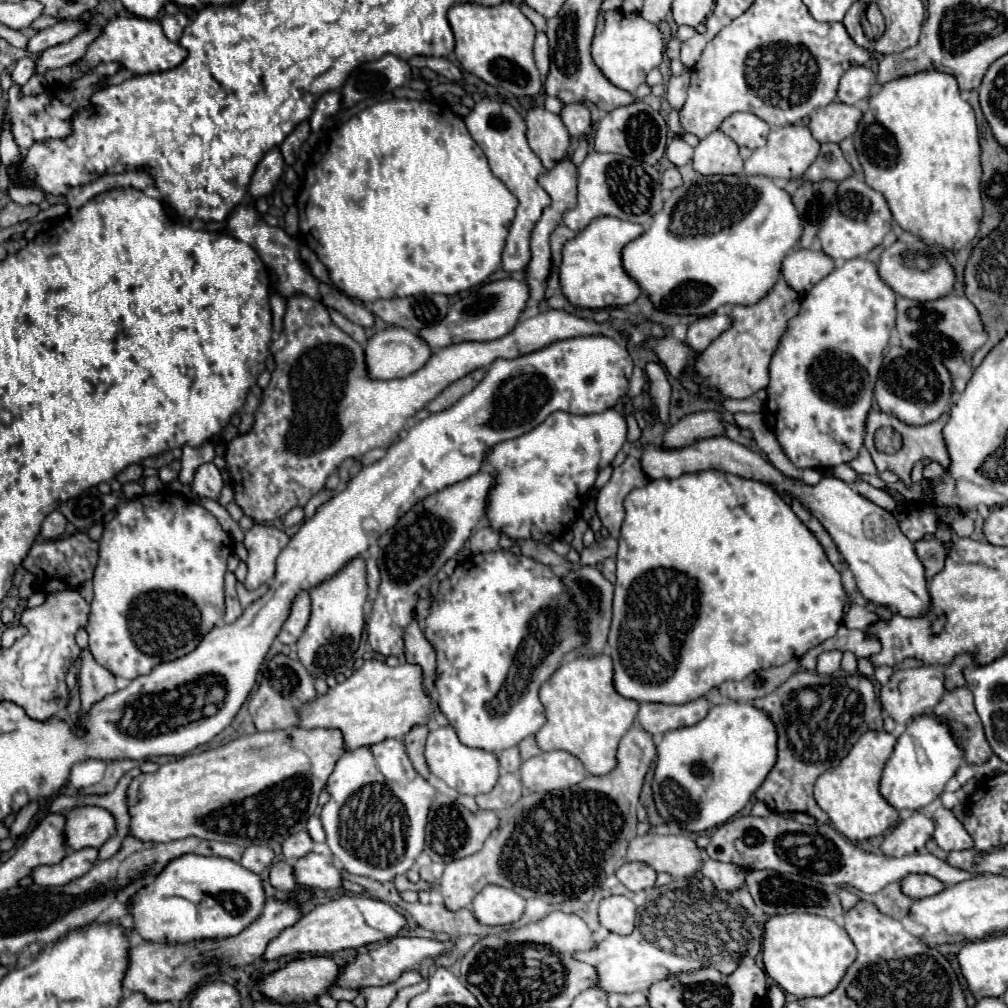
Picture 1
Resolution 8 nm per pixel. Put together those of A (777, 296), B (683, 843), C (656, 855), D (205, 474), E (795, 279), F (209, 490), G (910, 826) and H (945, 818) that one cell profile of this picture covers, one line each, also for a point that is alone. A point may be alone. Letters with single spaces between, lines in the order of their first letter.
A
B C
D F
E
G
H

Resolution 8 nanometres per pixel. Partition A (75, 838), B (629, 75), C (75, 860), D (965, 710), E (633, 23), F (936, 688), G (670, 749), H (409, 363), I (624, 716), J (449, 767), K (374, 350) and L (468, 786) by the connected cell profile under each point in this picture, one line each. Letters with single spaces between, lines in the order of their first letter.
A
B E
C
D
F
G
H K
I
J L

